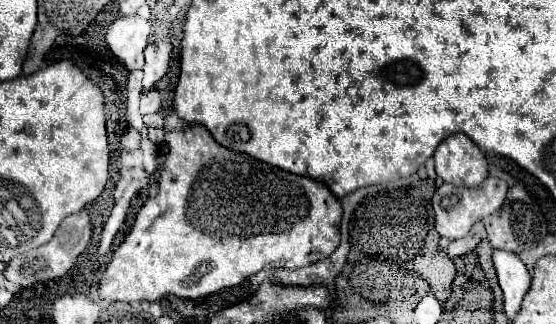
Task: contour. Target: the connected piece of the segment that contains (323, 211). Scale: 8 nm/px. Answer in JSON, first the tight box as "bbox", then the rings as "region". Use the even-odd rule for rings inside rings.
{"bbox":[98,125,342,303],"region":[[[186,125],[170,130],[165,134],[165,141],[168,153],[164,157],[164,169],[158,169],[158,199],[164,199],[164,195],[186,193],[186,207],[176,207],[176,213],[166,213],[166,209],[160,207],[160,217],[158,209],[152,211],[152,207],[158,205],[156,197],[148,199],[140,207],[134,227],[122,245],[114,251],[104,271],[98,287],[100,299],[126,303],[144,299],[158,301],[168,293],[184,299],[198,299],[226,287],[236,287],[262,269],[298,269],[316,263],[330,257],[330,253],[338,247],[342,207],[324,183],[286,173],[244,153],[230,151],[218,145],[210,133],[204,133],[204,127],[200,125]],[[186,179],[196,179],[192,181],[196,185],[186,185]]]}

